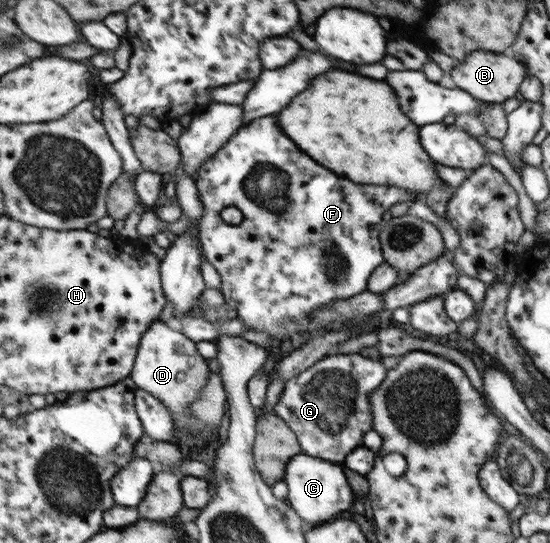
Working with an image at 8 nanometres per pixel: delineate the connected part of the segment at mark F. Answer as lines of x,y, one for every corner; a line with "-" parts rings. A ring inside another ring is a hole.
271,115
242,125
200,165
194,180
202,205
197,227
198,244
204,260
219,273
224,304
236,311
236,317
243,320
247,330
268,334
273,339
289,339
293,334
309,331
308,315
319,313
327,303
367,291
371,271
384,263
382,251
379,251
380,241
377,241
381,215
394,203
408,203
417,196
392,185
355,185
337,177
301,153
283,135
-
231,205
242,215
237,225
227,224
219,216
223,207

